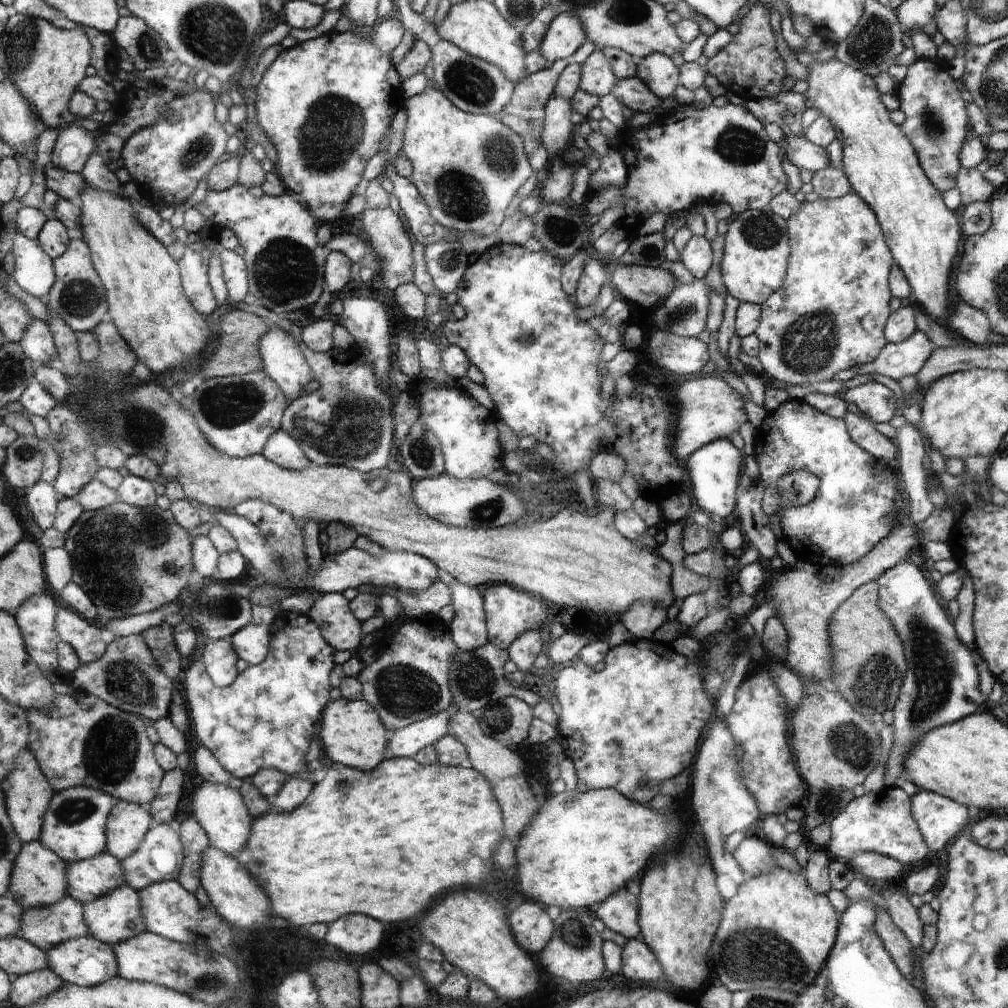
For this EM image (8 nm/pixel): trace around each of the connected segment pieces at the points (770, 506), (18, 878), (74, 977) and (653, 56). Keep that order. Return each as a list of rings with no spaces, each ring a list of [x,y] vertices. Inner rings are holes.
[[[790,398],[776,411],[768,412],[762,424],[755,428],[753,456],[758,462],[759,478],[765,484],[761,507],[769,516],[780,516],[784,539],[799,560],[822,567],[834,565],[843,568],[864,558],[890,534],[894,522],[896,480],[849,436],[848,426],[843,419],[832,418],[802,399]],[[802,469],[819,480],[816,496],[808,504],[783,508],[782,498],[777,492],[782,476],[789,472],[800,472]]]
[[[41,840],[25,843],[21,855],[15,864],[11,894],[22,904],[26,911],[35,908],[52,907],[69,895],[69,865],[54,849],[48,848]]]
[[[90,934],[68,940],[49,952],[50,966],[65,980],[86,987],[95,987],[119,975],[119,960],[115,948]]]
[[[653,52],[644,58],[635,59],[635,67],[635,76],[645,81],[649,89],[658,98],[661,98],[662,102],[664,102],[664,98],[674,94],[674,90],[678,86],[678,70],[676,70],[676,66],[674,66],[674,62],[669,56],[666,56],[664,53]]]

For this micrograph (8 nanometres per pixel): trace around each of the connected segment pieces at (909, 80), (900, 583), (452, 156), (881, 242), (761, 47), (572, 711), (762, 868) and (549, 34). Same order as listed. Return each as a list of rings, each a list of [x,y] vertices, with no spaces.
[[[918,58],[907,66],[906,77],[898,86],[898,98],[899,109],[905,116],[900,126],[901,131],[914,147],[928,180],[942,192],[956,187],[957,172],[961,167],[959,152],[971,130],[967,104],[960,97],[956,82],[948,73],[945,64]]]
[[[902,560],[877,578],[880,585],[877,605],[885,613],[906,644],[906,660],[910,660],[910,676],[906,688],[902,688],[902,700],[893,708],[893,745],[887,762],[888,786],[894,786],[895,778],[902,776],[905,758],[914,743],[933,728],[944,726],[976,713],[984,702],[978,688],[978,669],[972,652],[958,640],[952,622],[946,618],[936,592],[918,570],[918,566]]]
[[[432,83],[428,84],[421,94],[407,98],[405,109],[407,112],[407,124],[403,136],[403,146],[400,150],[413,164],[413,175],[409,179],[414,183],[420,196],[428,205],[431,217],[436,220],[439,225],[454,229],[455,231],[460,232],[460,234],[465,233],[466,231],[472,231],[479,234],[490,234],[498,230],[498,226],[500,226],[502,220],[504,220],[504,208],[510,204],[510,200],[512,200],[512,196],[518,192],[518,188],[532,176],[532,168],[530,168],[528,158],[526,158],[524,148],[522,148],[523,138],[520,138],[520,135],[516,134],[515,131],[512,132],[510,127],[504,126],[500,121],[500,118],[496,119],[492,115],[475,115],[459,109],[445,93],[436,88]]]
[[[848,193],[832,200],[819,198],[811,203],[804,202],[799,211],[787,220],[787,233],[791,248],[787,264],[788,270],[782,286],[773,292],[764,304],[761,304],[761,319],[754,333],[759,340],[758,360],[762,363],[769,381],[784,386],[805,387],[823,380],[830,380],[840,370],[852,368],[854,365],[871,363],[888,346],[885,337],[885,324],[889,322],[890,315],[893,314],[890,310],[892,289],[889,287],[889,276],[897,261],[894,260],[893,251],[886,241],[885,233],[876,213],[861,196],[858,196],[858,193]]]
[[[756,2],[739,25],[740,31],[733,39],[707,60],[705,70],[716,76],[728,95],[738,102],[775,97],[784,90],[782,82],[788,74],[784,61],[776,51],[776,41],[770,27],[770,11],[762,3]]]
[[[652,638],[648,640],[634,639],[610,648],[604,661],[606,666],[603,669],[589,667],[580,660],[574,662],[572,666],[566,666],[566,668],[560,670],[560,674],[558,674],[556,682],[554,682],[556,684],[556,698],[558,698],[560,706],[562,706],[560,718],[556,722],[557,727],[555,729],[557,733],[555,738],[562,745],[564,756],[570,758],[574,763],[577,778],[576,792],[583,793],[593,789],[614,789],[621,792],[625,797],[629,797],[631,801],[648,804],[658,794],[658,786],[660,786],[662,780],[680,774],[684,768],[688,768],[692,764],[692,760],[696,758],[696,752],[698,752],[700,734],[702,734],[704,726],[711,722],[710,716],[712,716],[714,708],[712,708],[712,702],[708,700],[708,696],[702,690],[703,678],[700,678],[696,661],[682,654],[672,652],[669,645],[663,645]]]
[[[758,837],[744,838],[733,857],[746,876],[756,876],[776,868],[772,848]]]
[[[574,13],[556,15],[542,39],[540,53],[548,62],[568,58],[584,44],[586,35],[584,25]]]

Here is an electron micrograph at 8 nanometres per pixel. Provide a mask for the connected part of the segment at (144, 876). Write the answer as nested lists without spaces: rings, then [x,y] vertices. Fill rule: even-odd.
[[[168,823],[157,824],[146,836],[140,850],[123,860],[126,884],[143,891],[156,883],[178,880],[181,870],[185,867],[185,858],[185,841],[180,838],[180,834],[172,830]]]

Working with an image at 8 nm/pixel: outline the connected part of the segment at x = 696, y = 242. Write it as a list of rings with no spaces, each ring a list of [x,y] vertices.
[[[692,235],[680,259],[696,279],[704,278],[712,264],[710,241],[704,235]]]

